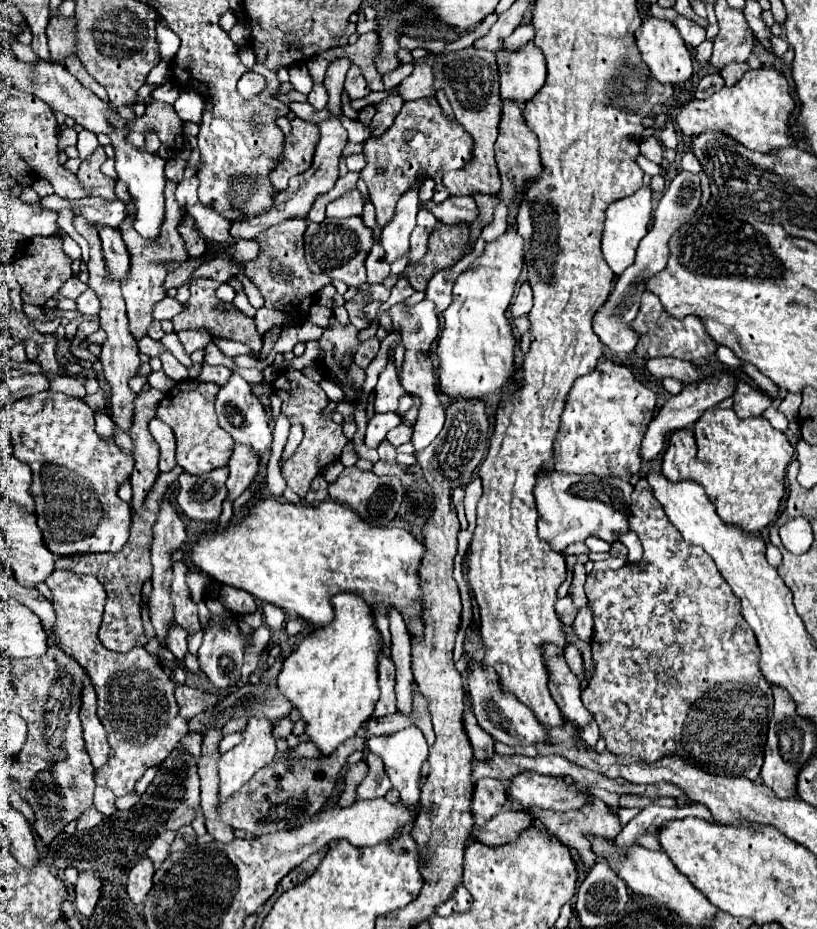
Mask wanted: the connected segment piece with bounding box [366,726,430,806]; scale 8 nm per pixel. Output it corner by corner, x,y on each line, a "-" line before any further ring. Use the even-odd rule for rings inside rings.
408,726
400,732
394,734
384,734
384,736
372,736
368,738
368,750
376,756
382,758
384,770
392,782
392,786
400,792
400,800
408,806
416,806
420,800
420,784
422,784
422,764
428,760
428,742
420,728

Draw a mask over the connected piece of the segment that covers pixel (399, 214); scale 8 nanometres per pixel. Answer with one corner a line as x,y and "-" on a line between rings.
414,186
398,200
392,222
386,224
380,234
380,244
386,250
386,260
390,264
408,252
408,238
416,226
416,214
418,214
418,188

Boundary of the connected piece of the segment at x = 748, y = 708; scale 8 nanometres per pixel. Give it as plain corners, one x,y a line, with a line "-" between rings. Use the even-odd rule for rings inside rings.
640,482
636,484
632,492
632,518
630,518
630,530
638,534
644,556
638,564
624,564
620,570
606,570
606,572
596,572
592,570
586,578
586,596
588,602
592,604
594,610
594,636
592,636
592,658
596,662
596,672
594,678
590,680
588,688
582,690
582,702
584,706
594,714
596,724
600,728
600,736
606,742
606,748
614,754
622,756
638,756
640,760
654,762
662,760
666,756
682,756
690,764
696,764
698,768
718,774
718,776
732,776
732,778
748,778
756,780
764,762
764,744
766,744
766,732
768,732
768,718
774,708
774,698
772,698
772,686
766,682
758,668
758,658
760,650
756,644
756,636
752,628
744,622
740,614
740,600
732,594
728,582
718,574
718,568
714,560
702,550
686,540
682,540
682,534
674,524
670,524
662,504
658,504
654,492
640,492

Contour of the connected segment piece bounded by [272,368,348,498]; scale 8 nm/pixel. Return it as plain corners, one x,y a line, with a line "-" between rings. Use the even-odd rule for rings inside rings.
292,368
292,370
286,370
286,374
280,372
278,378
272,382
272,390
276,396
284,398
282,414
290,420
290,424
300,424
304,428
304,438
302,438
300,446
296,448
296,452
290,458
286,458
282,462
282,468
280,468
288,488
294,490
300,498
304,498
310,488
312,478
316,474
320,474
328,464
332,464
340,458
340,452
348,444
348,438
344,436
340,424
320,416
322,408
326,408
326,404
328,404
328,396
316,382
306,378
300,370

